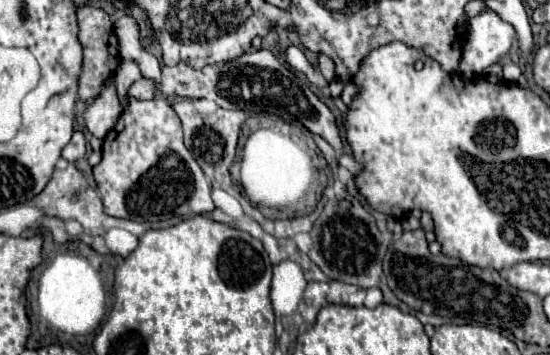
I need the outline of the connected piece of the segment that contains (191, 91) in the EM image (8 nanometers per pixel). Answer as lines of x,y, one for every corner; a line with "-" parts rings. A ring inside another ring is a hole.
254,50
246,52
240,58
210,64
202,70
190,68
186,62
178,66
162,66
162,82
160,92
164,96
186,96
186,98
208,98
228,110
248,110
248,112
268,112
274,116
284,118
286,122
298,120
304,124
312,134
320,134
336,152
342,152
344,140
340,138
340,130
336,124
334,114
328,110
324,102
308,88
308,84
294,76
294,72
282,66
272,52
268,50

